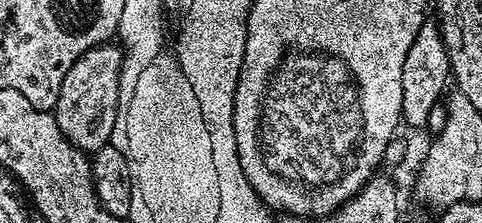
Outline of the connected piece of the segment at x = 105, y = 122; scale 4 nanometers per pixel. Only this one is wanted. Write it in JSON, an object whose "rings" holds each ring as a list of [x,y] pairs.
{"rings":[[[118,44],[98,45],[85,51],[81,59],[69,67],[69,75],[65,75],[59,88],[53,110],[57,127],[61,127],[69,143],[88,155],[94,155],[101,146],[110,142],[113,123],[117,119],[122,66],[123,49]]]}

